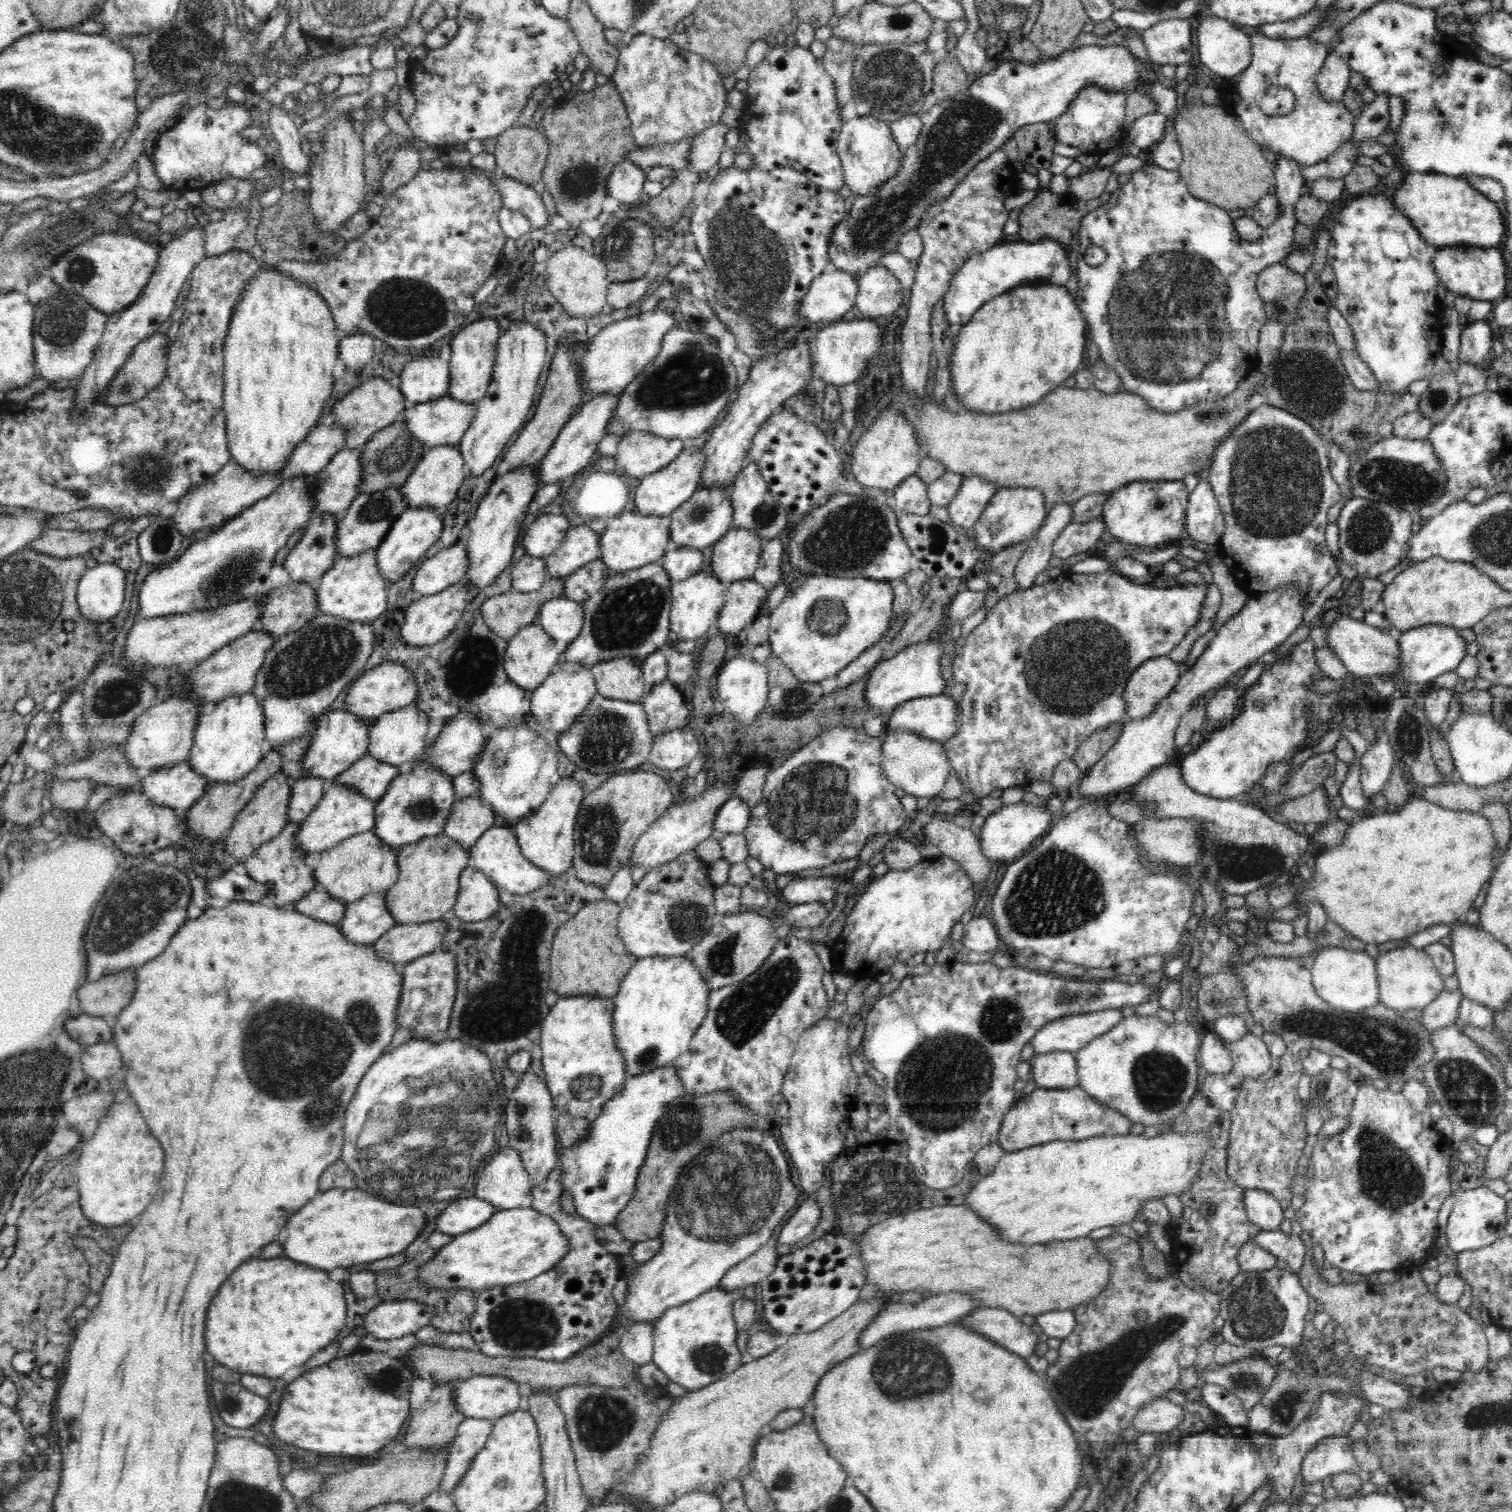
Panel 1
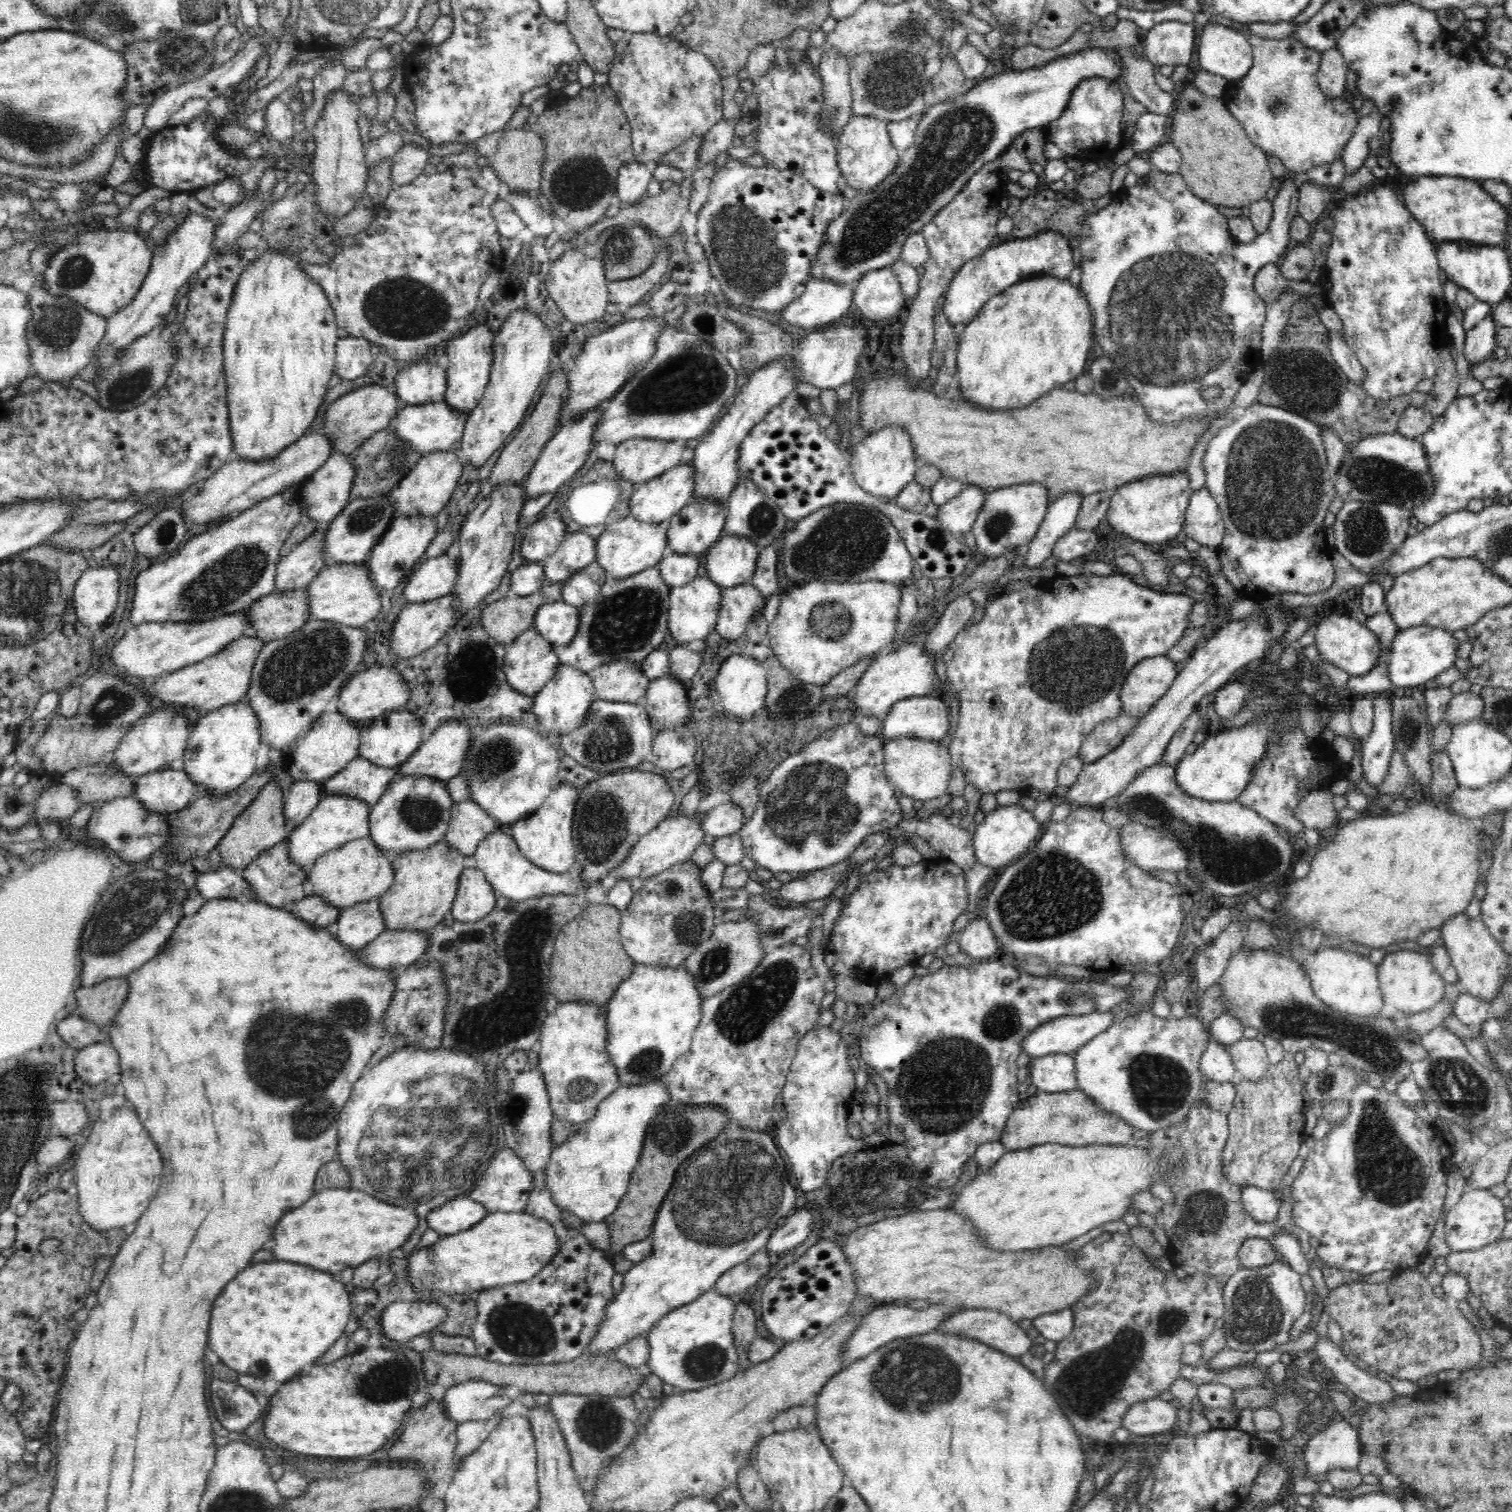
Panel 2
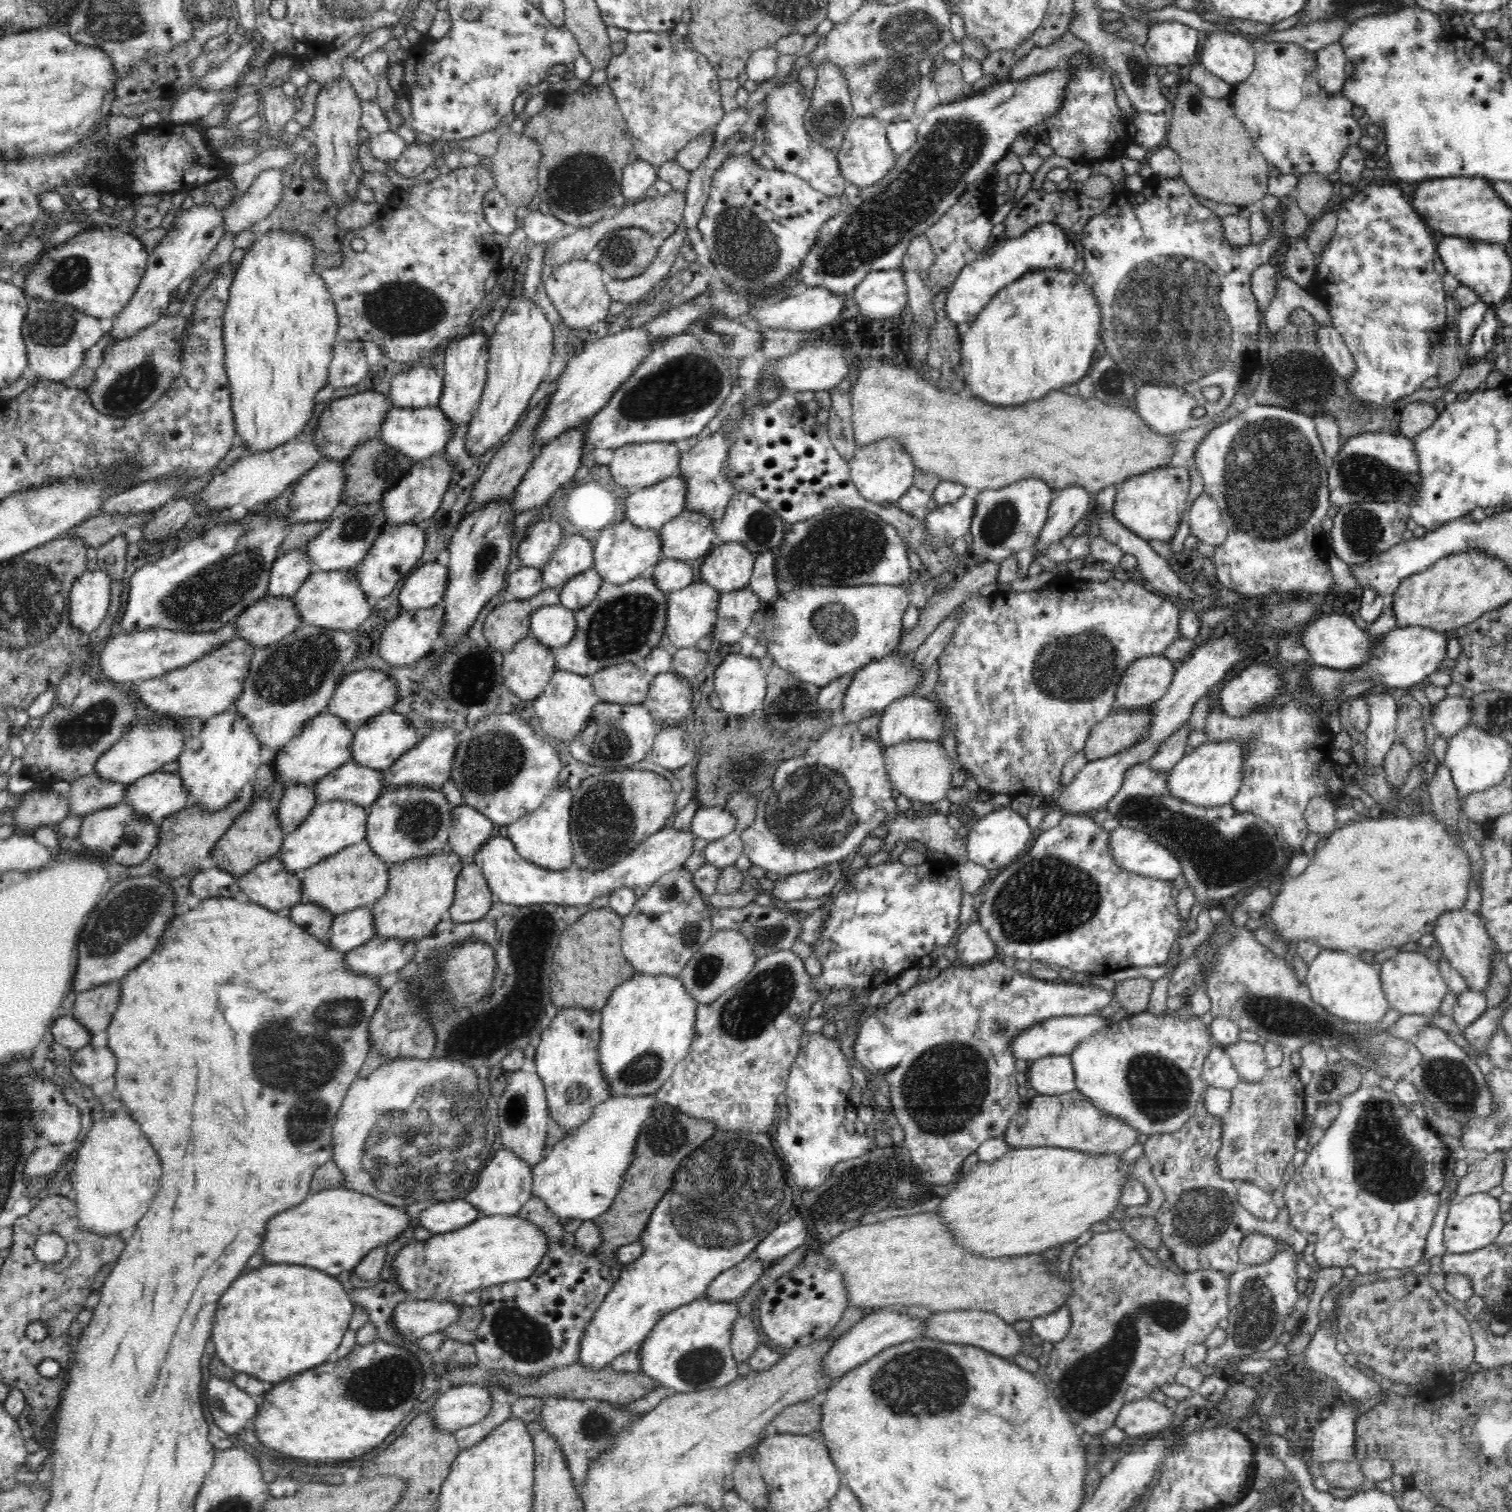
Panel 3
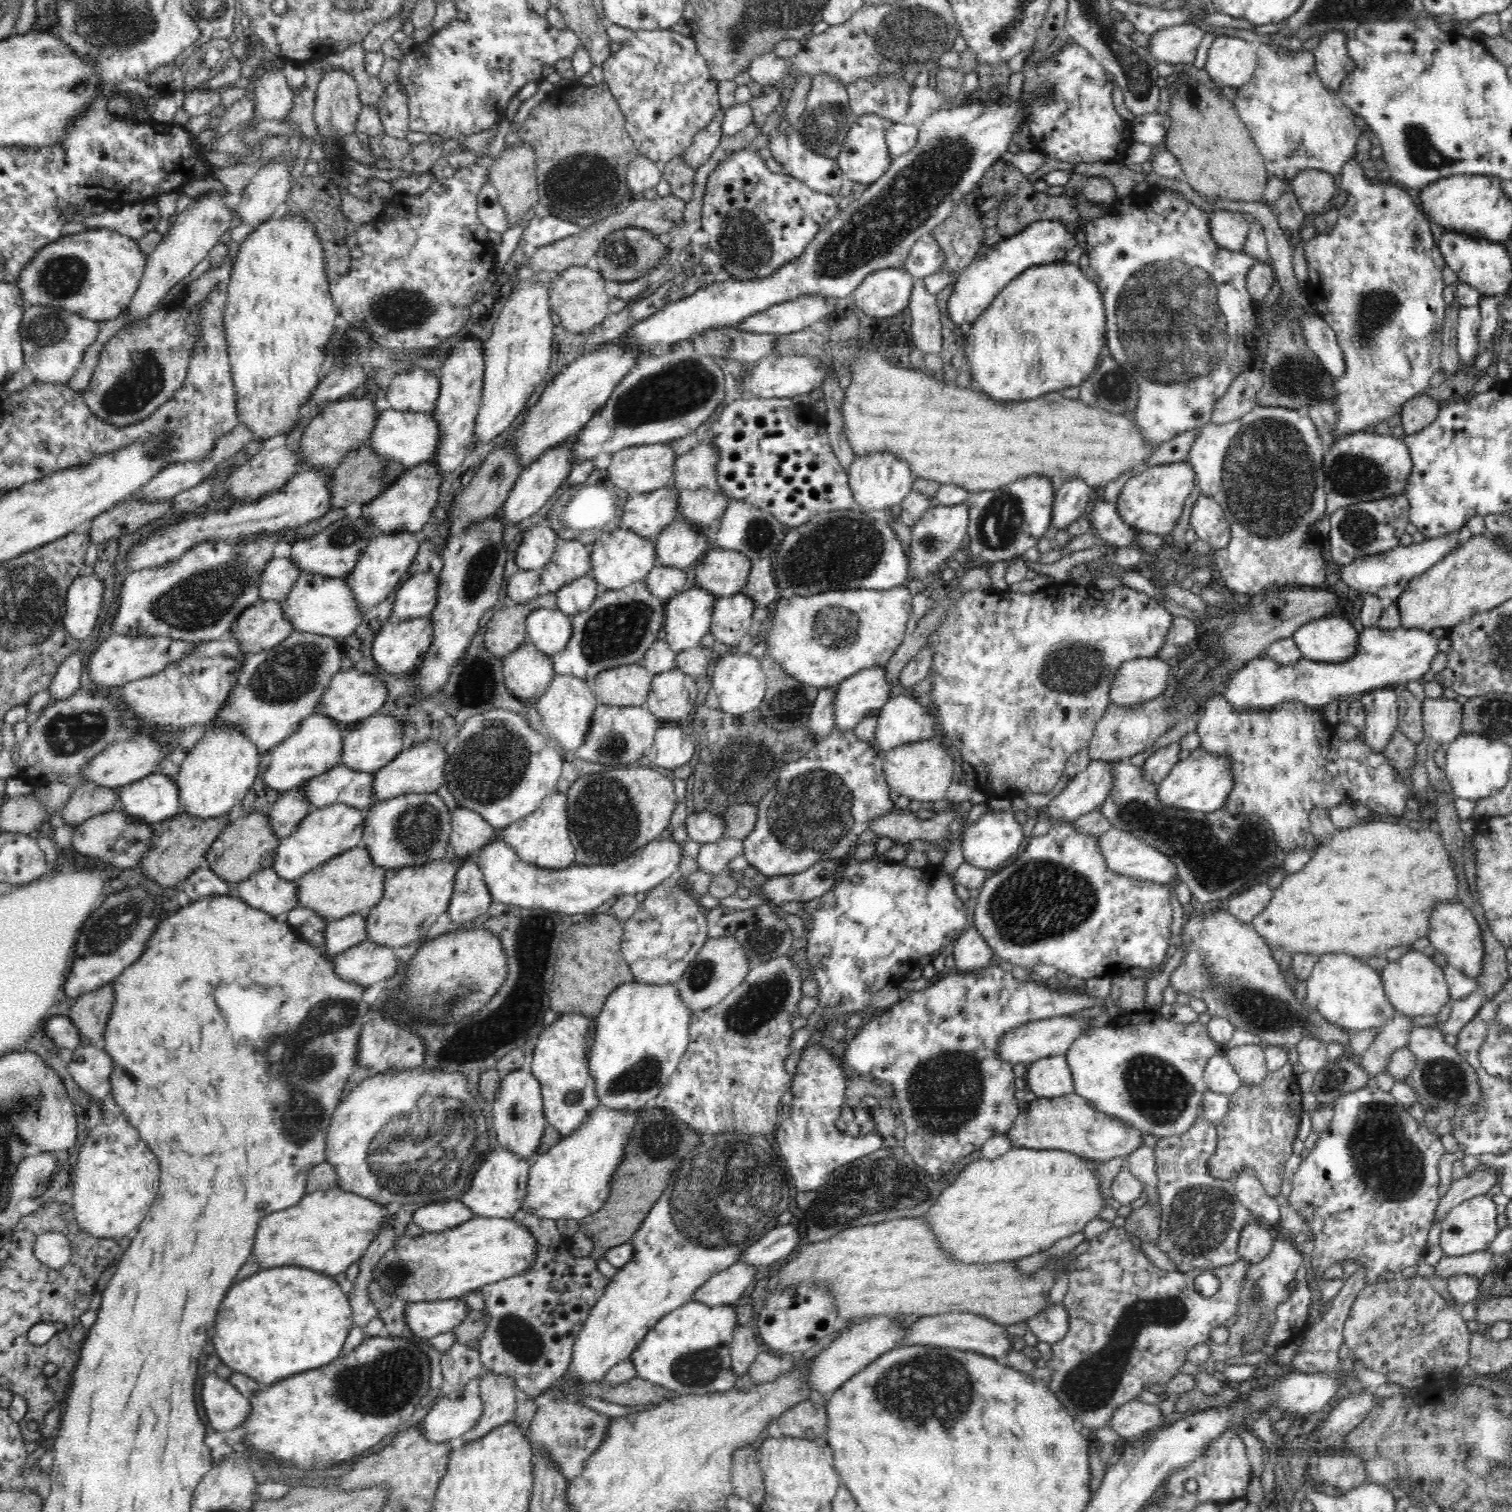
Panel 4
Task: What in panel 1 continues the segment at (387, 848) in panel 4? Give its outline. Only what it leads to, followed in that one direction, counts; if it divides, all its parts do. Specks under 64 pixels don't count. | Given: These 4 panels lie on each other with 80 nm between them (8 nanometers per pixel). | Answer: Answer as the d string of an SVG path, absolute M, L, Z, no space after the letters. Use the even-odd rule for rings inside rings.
M413 762L406 766L387 788L374 812L374 833L382 843L396 848L420 843L430 836L444 833L446 822L455 804L454 776L435 770L427 762Z

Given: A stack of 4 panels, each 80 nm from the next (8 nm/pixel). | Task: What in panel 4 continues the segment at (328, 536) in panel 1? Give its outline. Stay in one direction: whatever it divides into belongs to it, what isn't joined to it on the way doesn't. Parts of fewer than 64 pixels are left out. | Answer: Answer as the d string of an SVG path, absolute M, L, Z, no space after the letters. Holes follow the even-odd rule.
M289 555L280 558L273 556L266 562L261 574L259 582L260 601L282 602L301 574L301 570L289 558Z

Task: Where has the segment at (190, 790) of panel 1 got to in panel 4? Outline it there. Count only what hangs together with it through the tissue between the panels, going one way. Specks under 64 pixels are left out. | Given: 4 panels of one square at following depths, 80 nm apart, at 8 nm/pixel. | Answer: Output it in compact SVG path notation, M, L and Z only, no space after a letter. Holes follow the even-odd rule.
M152 773L119 787L117 797L118 809L151 825L180 814L177 784L162 773Z

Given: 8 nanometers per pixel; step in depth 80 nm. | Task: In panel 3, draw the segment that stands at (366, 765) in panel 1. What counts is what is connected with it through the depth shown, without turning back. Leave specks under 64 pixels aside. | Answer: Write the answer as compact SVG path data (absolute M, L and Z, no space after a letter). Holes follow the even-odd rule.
M352 760L314 783L317 804L348 800L370 808L383 792L383 771L360 766Z

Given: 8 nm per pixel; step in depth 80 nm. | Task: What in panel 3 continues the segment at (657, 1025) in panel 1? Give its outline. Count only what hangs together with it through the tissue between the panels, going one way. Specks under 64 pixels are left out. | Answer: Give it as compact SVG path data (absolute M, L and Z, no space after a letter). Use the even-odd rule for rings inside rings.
M635 973L630 980L619 984L601 1010L598 1064L610 1087L610 1096L648 1096L655 1094L673 1074L676 1064L686 1056L693 1041L696 1007L678 976L650 976Z

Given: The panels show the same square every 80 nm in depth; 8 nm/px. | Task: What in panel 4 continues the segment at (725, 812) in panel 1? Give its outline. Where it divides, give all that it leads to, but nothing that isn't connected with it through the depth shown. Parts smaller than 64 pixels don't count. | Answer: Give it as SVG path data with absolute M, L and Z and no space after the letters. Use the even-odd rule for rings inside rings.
M710 812L690 813L685 824L688 839L700 845L717 842L726 832L724 818L714 816Z

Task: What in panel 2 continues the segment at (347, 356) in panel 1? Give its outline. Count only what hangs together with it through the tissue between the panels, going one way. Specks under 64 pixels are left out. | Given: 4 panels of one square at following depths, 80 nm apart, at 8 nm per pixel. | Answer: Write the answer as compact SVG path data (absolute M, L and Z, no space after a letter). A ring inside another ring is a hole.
M347 336L336 344L334 374L342 381L360 378L372 364L373 344L361 337Z

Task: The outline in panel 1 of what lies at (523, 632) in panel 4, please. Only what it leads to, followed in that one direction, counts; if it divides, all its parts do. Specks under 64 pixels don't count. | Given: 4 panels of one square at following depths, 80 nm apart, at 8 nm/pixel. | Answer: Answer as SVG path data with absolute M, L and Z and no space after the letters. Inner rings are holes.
M548 578L538 590L532 592L518 592L511 590L504 594L492 596L492 598L488 598L488 600L485 600L482 603L482 618L488 625L488 628L490 628L498 638L509 641L521 630L521 628L536 622L538 614L547 600L563 596L564 583L565 578Z

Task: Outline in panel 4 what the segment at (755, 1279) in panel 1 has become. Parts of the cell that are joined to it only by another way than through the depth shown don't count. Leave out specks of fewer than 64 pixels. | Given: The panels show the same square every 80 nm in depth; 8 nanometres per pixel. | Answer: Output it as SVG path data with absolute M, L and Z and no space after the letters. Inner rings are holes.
M738 1262L717 1272L702 1284L692 1296L691 1302L706 1304L710 1307L734 1304L738 1298L747 1296L753 1286L758 1267Z

